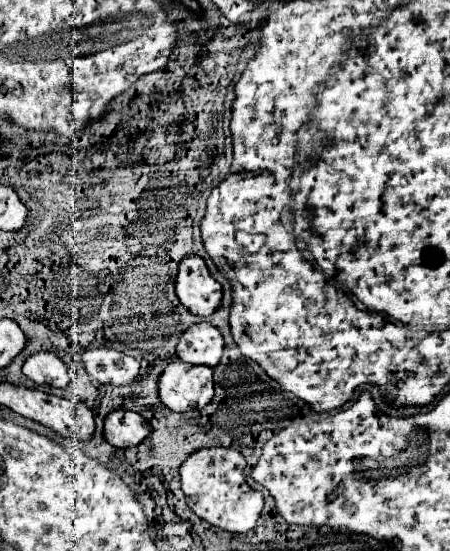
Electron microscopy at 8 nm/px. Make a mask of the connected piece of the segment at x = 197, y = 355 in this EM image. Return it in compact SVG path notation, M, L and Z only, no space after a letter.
M209 322L189 326L177 344L177 356L187 364L217 366L223 354L223 336Z

